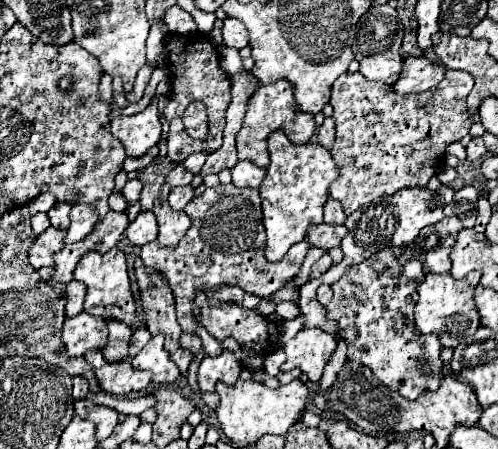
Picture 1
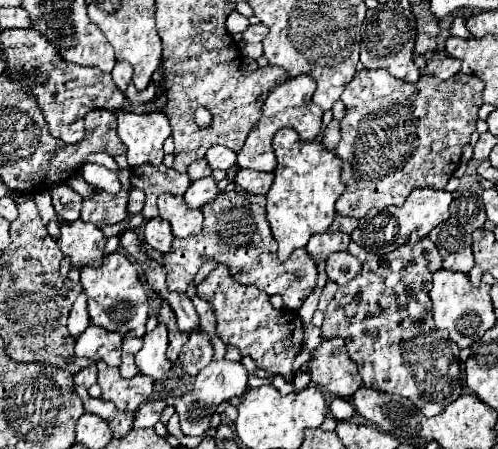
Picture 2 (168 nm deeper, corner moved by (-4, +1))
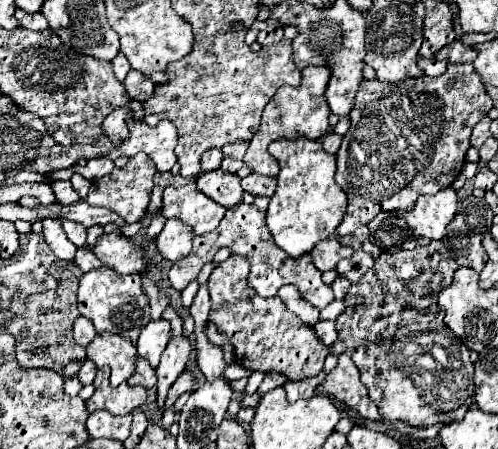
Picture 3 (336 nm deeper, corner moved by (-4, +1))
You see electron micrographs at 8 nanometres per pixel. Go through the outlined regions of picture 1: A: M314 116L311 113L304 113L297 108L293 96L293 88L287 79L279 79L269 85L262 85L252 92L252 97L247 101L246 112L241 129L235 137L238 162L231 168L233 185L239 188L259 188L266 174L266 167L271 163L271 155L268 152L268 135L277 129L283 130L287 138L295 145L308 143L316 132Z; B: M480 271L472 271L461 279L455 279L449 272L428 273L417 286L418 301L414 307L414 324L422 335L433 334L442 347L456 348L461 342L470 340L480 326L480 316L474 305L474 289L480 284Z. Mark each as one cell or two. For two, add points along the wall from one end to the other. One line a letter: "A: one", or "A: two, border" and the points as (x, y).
A: two, border (238, 160), (248, 159), (265, 168)
B: one

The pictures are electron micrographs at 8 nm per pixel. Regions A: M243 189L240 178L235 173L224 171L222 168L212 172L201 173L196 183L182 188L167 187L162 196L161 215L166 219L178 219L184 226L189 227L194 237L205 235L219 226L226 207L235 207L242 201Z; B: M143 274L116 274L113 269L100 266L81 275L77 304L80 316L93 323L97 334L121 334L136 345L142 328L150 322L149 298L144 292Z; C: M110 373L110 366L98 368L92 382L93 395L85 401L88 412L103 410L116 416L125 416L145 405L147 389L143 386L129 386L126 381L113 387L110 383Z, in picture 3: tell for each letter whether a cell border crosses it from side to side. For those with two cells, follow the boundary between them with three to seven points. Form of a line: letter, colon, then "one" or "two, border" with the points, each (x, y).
A: two, border (196, 183), (195, 186), (206, 196), (225, 207)
B: one
C: one

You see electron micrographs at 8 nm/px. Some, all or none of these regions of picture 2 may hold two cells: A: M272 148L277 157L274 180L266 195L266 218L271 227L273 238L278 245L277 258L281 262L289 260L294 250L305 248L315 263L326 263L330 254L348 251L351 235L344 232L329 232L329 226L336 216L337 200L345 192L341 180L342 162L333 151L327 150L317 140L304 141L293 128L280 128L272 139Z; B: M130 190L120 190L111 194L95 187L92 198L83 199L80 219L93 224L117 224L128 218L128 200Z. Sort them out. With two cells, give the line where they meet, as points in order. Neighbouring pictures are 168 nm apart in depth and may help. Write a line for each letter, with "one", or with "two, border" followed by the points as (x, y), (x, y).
A: two, border (327, 231), (315, 233), (308, 240), (305, 247)
B: one

